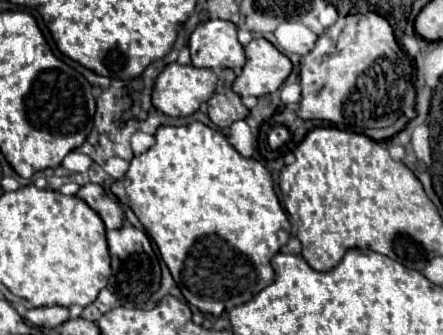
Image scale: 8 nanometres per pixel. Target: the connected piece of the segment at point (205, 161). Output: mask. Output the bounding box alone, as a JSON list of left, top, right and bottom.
[112,121,289,317]

